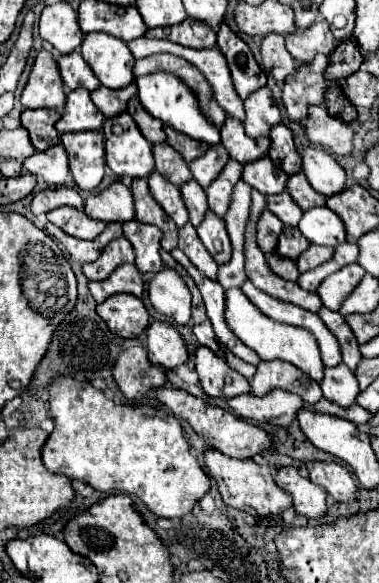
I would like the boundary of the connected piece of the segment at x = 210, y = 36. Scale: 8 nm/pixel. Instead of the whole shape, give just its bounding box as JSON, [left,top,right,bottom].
[165,16,215,48]

